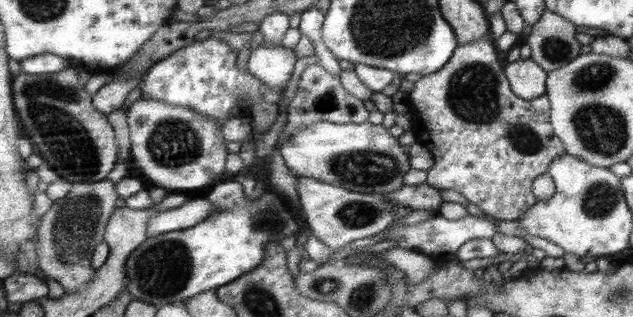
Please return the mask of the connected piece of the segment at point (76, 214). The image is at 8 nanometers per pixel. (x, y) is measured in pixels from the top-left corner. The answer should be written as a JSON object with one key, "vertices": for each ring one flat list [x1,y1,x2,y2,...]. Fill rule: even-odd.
{"vertices":[[109,180,95,183,72,184,71,191,65,198,53,202,50,210,43,215,42,228,39,228,37,236,37,259,40,268,48,278,54,278,65,289,64,294,71,294,89,284,95,276,96,270,91,264,95,248,104,242,107,224,113,212,115,204,120,196,116,192,117,184]]}

